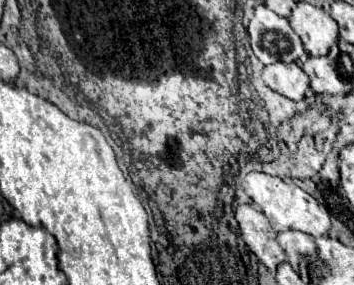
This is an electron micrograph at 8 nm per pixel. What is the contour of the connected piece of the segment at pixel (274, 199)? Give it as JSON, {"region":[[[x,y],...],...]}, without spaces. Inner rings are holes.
{"region":[[[249,173],[243,179],[243,189],[253,199],[253,203],[257,203],[261,207],[261,211],[271,221],[275,231],[297,229],[297,231],[303,231],[311,237],[321,237],[321,235],[327,235],[331,229],[329,213],[319,207],[315,197],[311,197],[307,191],[303,191],[301,187],[297,187],[293,183],[285,183],[283,179],[271,177],[265,173]]]}

